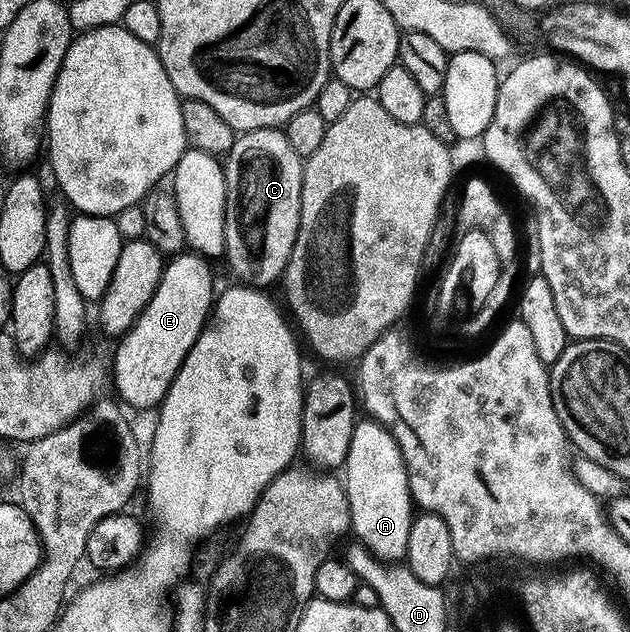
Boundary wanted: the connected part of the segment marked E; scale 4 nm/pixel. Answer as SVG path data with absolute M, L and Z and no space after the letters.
M184 252L176 254L163 267L163 275L149 300L149 304L140 312L139 319L127 329L127 333L118 339L119 347L115 350L115 390L128 407L136 406L139 410L158 407L169 392L181 364L187 353L193 348L197 336L207 325L207 319L213 309L216 297L215 282L211 279L208 259L202 254Z

